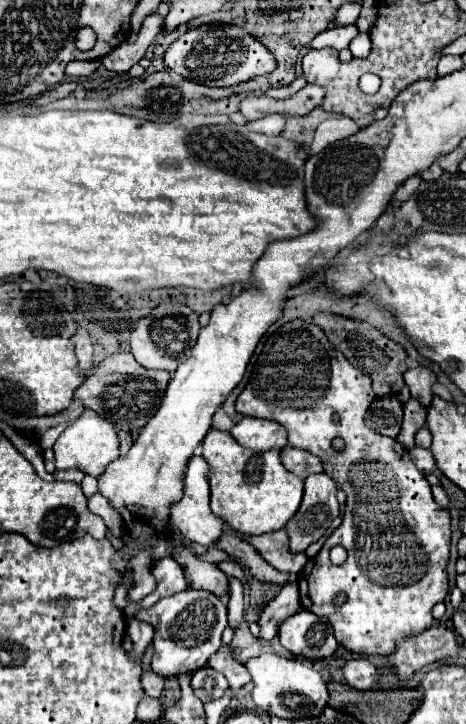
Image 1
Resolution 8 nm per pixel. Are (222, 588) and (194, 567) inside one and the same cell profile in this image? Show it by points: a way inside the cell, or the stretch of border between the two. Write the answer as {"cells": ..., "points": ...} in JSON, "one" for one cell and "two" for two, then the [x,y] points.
{"cells":"one","points":[[222,578]]}

